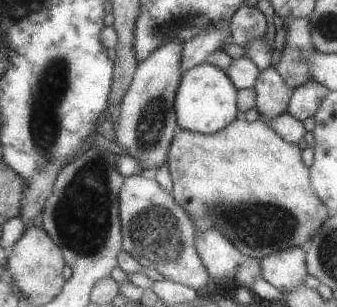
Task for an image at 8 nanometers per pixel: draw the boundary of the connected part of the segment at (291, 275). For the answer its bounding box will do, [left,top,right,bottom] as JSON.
[259,246,307,291]

